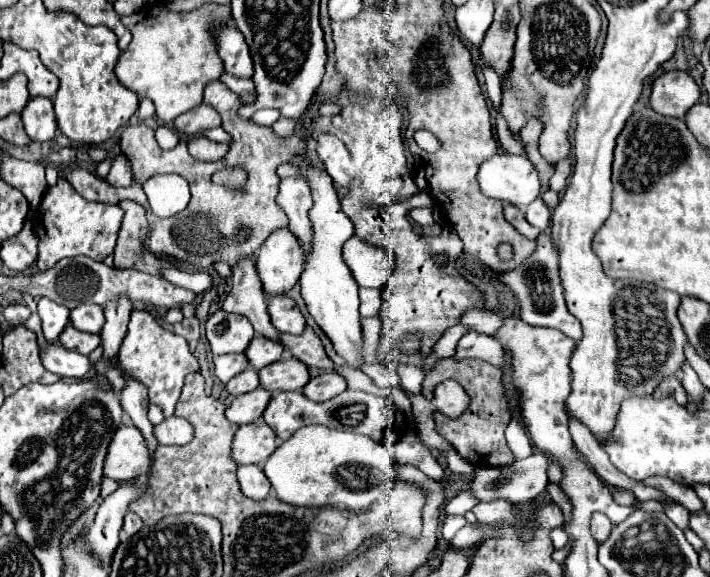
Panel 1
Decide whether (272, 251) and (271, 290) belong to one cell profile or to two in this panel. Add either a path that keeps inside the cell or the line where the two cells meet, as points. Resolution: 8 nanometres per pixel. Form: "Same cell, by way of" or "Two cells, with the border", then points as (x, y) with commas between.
Same cell, by way of (271, 285)

